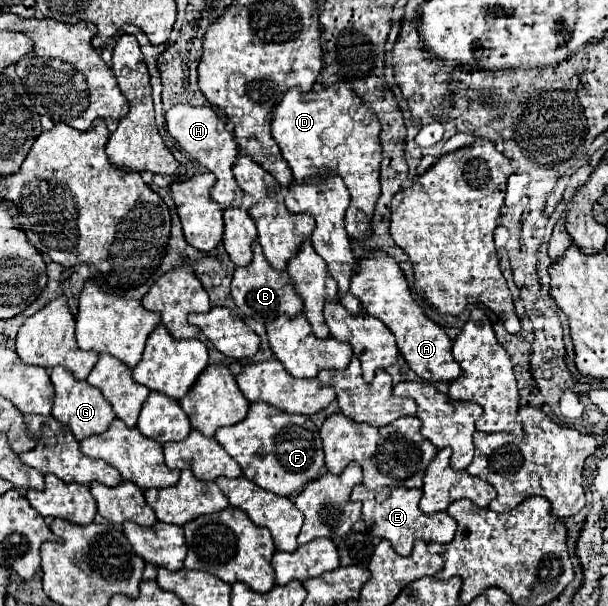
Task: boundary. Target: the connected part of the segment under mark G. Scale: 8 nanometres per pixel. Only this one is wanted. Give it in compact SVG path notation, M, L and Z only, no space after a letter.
M57 366L57 370L51 370L51 382L55 386L55 402L53 402L51 416L55 420L59 420L61 424L69 426L77 440L83 440L83 438L89 438L95 434L103 434L111 426L115 412L109 406L109 402L103 400L101 392L97 388L89 386L87 382L77 382L67 370L61 370L61 366Z

